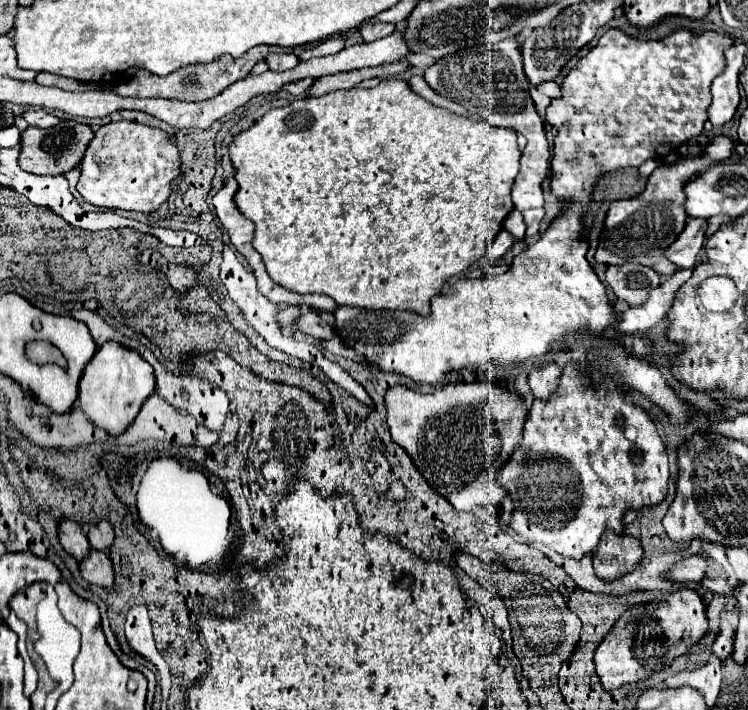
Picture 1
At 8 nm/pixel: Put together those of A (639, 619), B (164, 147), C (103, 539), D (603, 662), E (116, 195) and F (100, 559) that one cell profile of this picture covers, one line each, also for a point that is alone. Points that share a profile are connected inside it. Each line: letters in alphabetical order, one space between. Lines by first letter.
A D
B E
C
F

